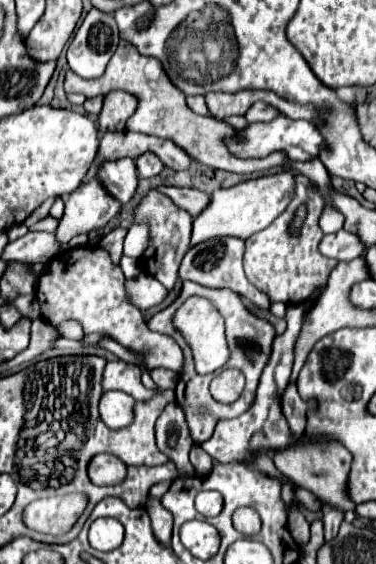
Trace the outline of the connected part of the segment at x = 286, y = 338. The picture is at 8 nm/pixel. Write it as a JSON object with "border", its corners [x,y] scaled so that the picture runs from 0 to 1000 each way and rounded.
{"border":[[[809,539],[766,543],[761,551],[763,583],[750,594],[737,594],[726,610],[715,644],[694,665],[694,679],[684,690],[684,704],[673,722],[646,732],[630,743],[604,743],[604,746],[582,746],[566,771],[535,785],[535,793],[577,817],[577,821],[614,821],[614,817],[662,817],[662,803],[684,800],[684,796],[726,796],[726,800],[747,800],[790,782],[816,782],[811,775],[801,778],[779,778],[763,746],[747,732],[747,715],[742,704],[758,693],[763,679],[769,679],[769,665],[774,665],[777,647],[782,640],[782,613],[790,598],[803,582],[803,564],[809,553]]]}

